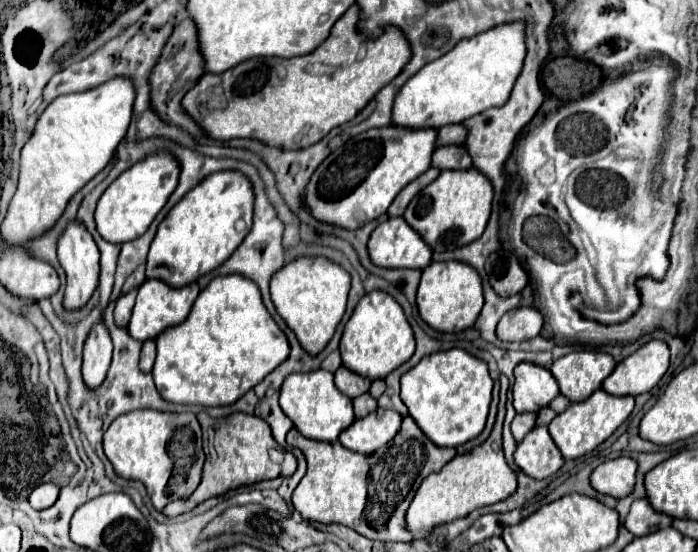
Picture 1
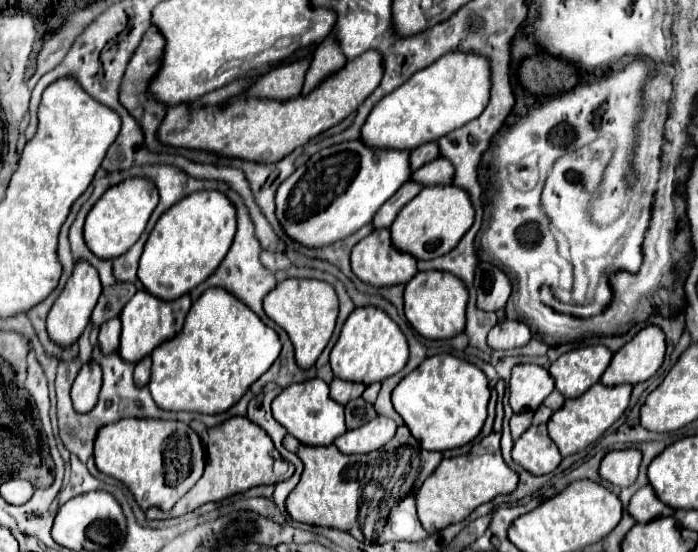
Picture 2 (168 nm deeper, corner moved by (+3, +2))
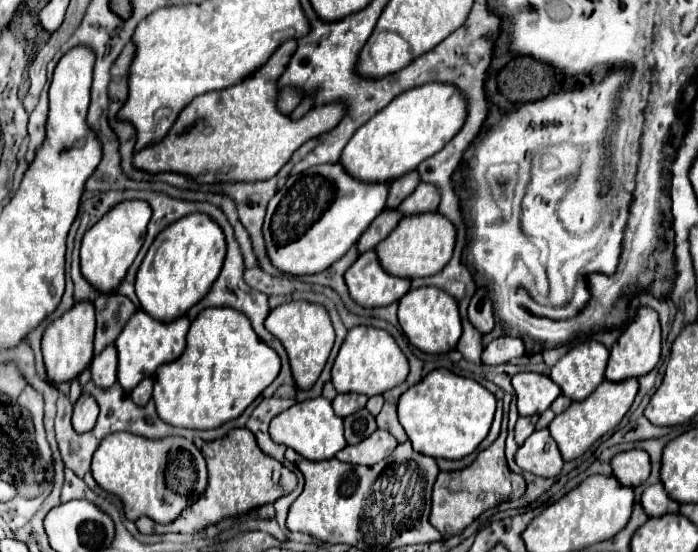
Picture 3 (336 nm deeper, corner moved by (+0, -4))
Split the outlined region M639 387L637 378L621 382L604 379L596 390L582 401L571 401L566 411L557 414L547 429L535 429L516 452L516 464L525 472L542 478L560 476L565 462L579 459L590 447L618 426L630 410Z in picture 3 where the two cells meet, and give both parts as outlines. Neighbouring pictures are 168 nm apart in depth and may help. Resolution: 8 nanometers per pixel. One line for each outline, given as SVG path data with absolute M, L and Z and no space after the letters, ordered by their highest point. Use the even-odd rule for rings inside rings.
M627 378L621 382L604 379L596 390L582 401L571 401L566 411L557 414L548 425L548 431L560 449L565 462L579 459L590 447L608 432L618 426L630 410L639 387L637 378Z
M535 429L517 451L515 463L523 471L542 478L560 476L565 460L548 429Z

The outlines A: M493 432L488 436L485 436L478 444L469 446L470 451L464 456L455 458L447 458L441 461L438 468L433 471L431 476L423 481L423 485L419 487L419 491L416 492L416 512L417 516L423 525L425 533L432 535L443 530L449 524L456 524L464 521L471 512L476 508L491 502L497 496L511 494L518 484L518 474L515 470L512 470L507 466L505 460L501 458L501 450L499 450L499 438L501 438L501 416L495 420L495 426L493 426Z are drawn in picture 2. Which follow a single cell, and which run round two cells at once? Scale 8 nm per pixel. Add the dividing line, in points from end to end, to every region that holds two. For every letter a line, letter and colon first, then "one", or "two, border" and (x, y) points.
A: one

